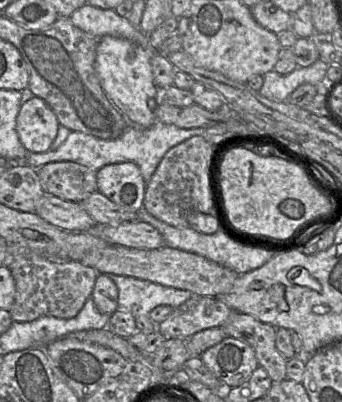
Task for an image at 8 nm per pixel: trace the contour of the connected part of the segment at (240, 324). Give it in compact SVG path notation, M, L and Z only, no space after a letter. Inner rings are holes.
M233 311L221 328L227 337L248 343L255 351L258 365L263 367L273 383L286 379L286 362L275 345L276 328L255 317Z

